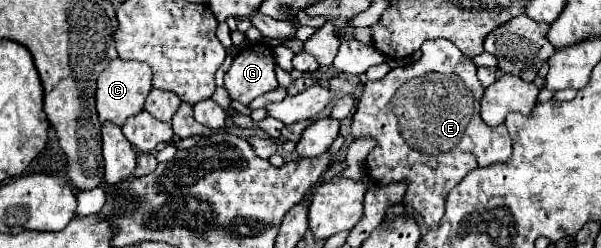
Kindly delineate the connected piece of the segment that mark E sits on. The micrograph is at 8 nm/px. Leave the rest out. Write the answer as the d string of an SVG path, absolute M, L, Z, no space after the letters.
M430 39L422 45L422 57L406 67L392 69L380 81L368 81L364 93L358 101L358 109L352 121L352 135L376 137L378 145L366 159L366 173L378 185L388 185L392 181L406 181L408 191L404 195L404 205L418 211L428 229L436 229L442 215L446 195L456 187L464 175L478 167L488 167L498 161L508 161L512 155L512 139L506 125L488 127L480 117L480 99L484 87L476 77L476 65L470 57L462 55L458 47L446 39Z

